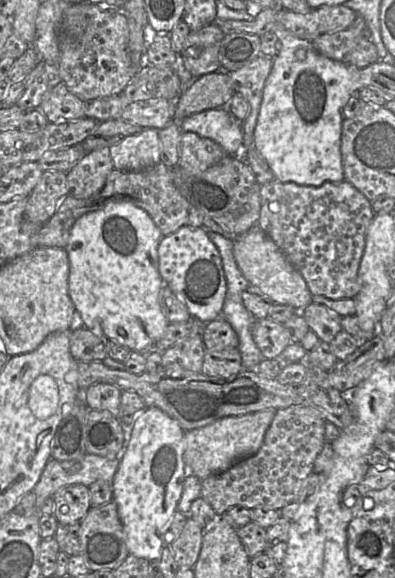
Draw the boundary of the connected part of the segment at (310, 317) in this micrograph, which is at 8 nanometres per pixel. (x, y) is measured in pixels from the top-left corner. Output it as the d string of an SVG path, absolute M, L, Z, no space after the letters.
M310 302L300 311L311 331L326 343L330 343L342 330L341 316L325 305Z

